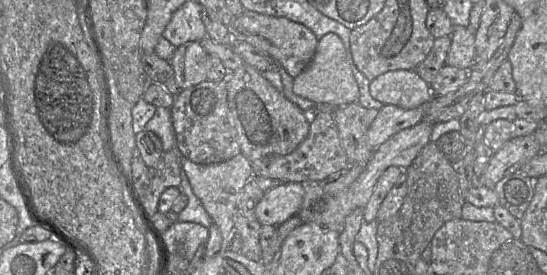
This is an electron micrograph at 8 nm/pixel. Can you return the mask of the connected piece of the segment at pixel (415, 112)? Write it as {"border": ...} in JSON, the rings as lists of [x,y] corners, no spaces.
{"border":[[[429,102],[414,109],[395,105],[384,105],[367,132],[367,144],[371,150],[386,142],[401,130],[410,128],[420,121],[429,107]]]}

